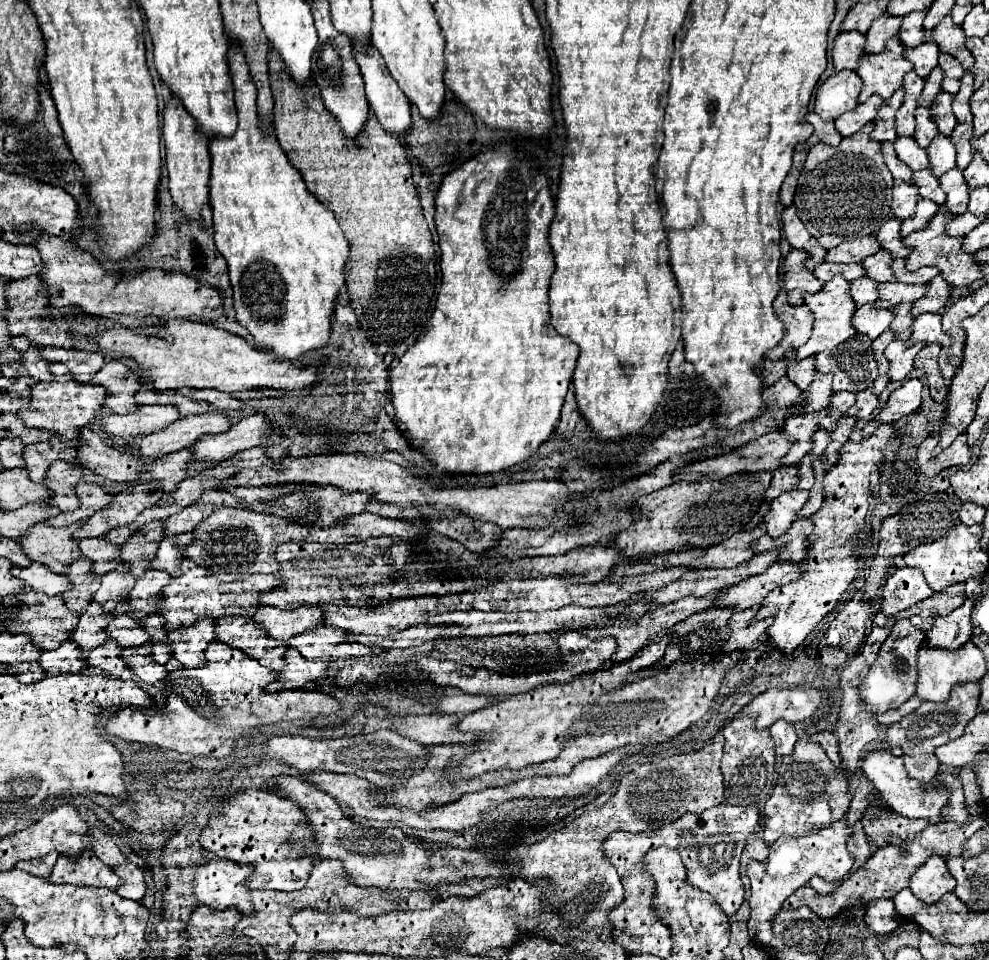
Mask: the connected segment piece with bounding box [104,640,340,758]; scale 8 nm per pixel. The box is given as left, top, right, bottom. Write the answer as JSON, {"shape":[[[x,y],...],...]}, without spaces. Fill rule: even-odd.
{"shape":[[[212,640],[206,648],[206,664],[200,668],[174,670],[174,692],[166,696],[164,708],[116,712],[106,724],[104,732],[122,740],[154,744],[160,748],[186,752],[194,756],[230,756],[234,736],[242,736],[256,724],[274,724],[280,720],[300,720],[334,714],[340,704],[322,692],[264,692],[276,680],[276,672],[248,658],[244,652]]]}

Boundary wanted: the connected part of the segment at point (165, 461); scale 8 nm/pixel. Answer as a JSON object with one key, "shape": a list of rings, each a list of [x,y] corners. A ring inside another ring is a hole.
{"shape":[[[190,448],[174,452],[174,454],[166,454],[154,460],[152,464],[148,464],[144,472],[148,472],[154,480],[160,480],[164,486],[164,492],[172,492],[176,490],[178,482],[184,480],[184,460],[188,460],[188,452]]]}

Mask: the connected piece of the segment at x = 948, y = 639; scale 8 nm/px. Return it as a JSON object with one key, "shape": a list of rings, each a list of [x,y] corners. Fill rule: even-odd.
{"shape":[[[966,600],[960,608],[956,608],[948,616],[936,616],[932,628],[926,632],[926,646],[950,652],[962,648],[972,636],[970,612],[972,600]]]}

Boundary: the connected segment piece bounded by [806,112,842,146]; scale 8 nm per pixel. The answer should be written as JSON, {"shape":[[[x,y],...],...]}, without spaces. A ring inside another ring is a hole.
{"shape":[[[816,112],[806,114],[806,120],[814,126],[814,134],[808,140],[810,144],[816,144],[816,142],[824,142],[824,144],[830,144],[830,146],[838,146],[840,144],[842,136],[836,130],[836,126],[834,126],[832,120],[822,120]]]}

